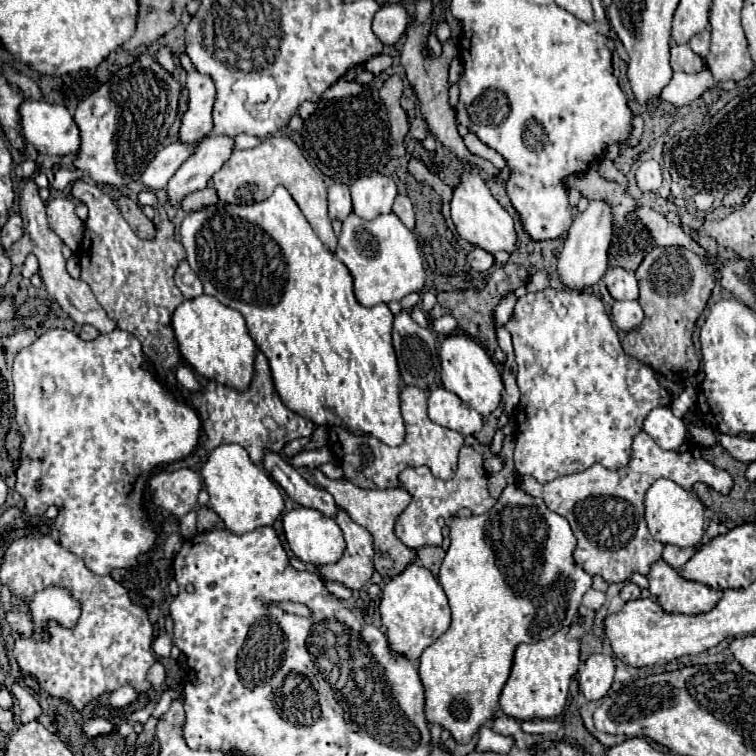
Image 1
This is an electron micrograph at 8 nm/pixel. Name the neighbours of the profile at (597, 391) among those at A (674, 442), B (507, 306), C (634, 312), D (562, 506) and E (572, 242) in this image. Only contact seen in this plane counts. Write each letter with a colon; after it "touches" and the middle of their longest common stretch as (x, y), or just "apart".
A: touches (650, 411)
B: touches (512, 312)
C: touches (613, 322)
D: touches (585, 468)
E: touches (575, 290)

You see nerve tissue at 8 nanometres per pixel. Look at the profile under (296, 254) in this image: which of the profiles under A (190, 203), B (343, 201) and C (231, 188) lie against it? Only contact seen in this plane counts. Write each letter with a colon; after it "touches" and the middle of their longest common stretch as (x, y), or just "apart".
A: touches (203, 208)
B: apart
C: touches (298, 208)

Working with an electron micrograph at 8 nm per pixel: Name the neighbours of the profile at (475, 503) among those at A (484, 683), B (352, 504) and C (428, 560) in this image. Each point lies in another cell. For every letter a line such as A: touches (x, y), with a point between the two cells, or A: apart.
A: touches (486, 511)
B: touches (398, 519)
C: touches (429, 545)

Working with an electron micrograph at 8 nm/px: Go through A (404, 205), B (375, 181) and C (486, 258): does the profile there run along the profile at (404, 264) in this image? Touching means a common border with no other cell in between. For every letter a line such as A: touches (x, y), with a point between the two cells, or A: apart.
A: touches (401, 221)
B: touches (369, 220)
C: apart

